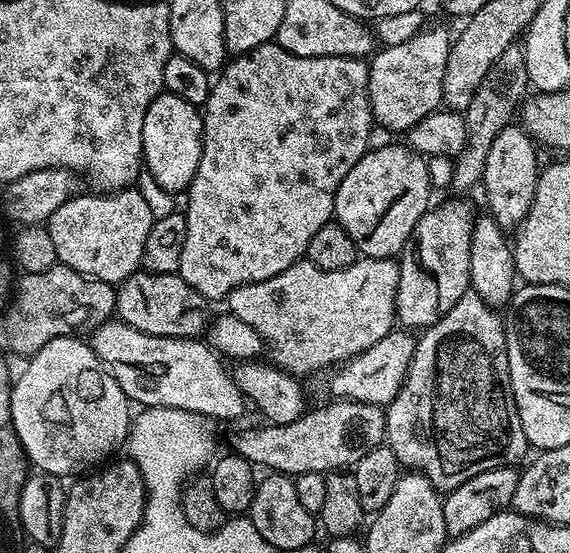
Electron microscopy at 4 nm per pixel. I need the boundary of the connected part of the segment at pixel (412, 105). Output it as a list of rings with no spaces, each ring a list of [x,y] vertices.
[[[442,27],[425,28],[406,44],[377,49],[369,67],[369,98],[372,117],[388,130],[406,132],[418,120],[441,109],[444,100],[444,69],[450,49],[450,34]]]

